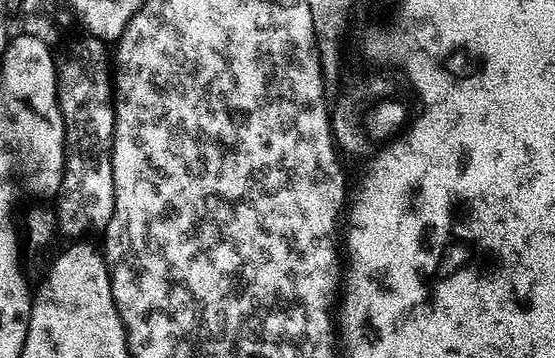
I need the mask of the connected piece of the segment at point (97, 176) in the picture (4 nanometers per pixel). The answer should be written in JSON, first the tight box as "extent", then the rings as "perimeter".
{"extent":[56,38,114,238],"perimeter":[[[85,38],[79,44],[74,44],[67,50],[63,56],[57,57],[58,66],[58,105],[60,106],[60,114],[64,118],[64,130],[66,131],[66,170],[62,179],[62,189],[59,190],[56,197],[56,219],[58,222],[58,232],[61,235],[70,237],[66,238],[82,238],[85,232],[94,232],[105,229],[107,222],[112,218],[112,210],[114,209],[114,179],[112,178],[112,150],[114,149],[114,105],[112,103],[112,84],[106,81],[106,70],[103,65],[106,62],[106,52],[103,41]]]}

